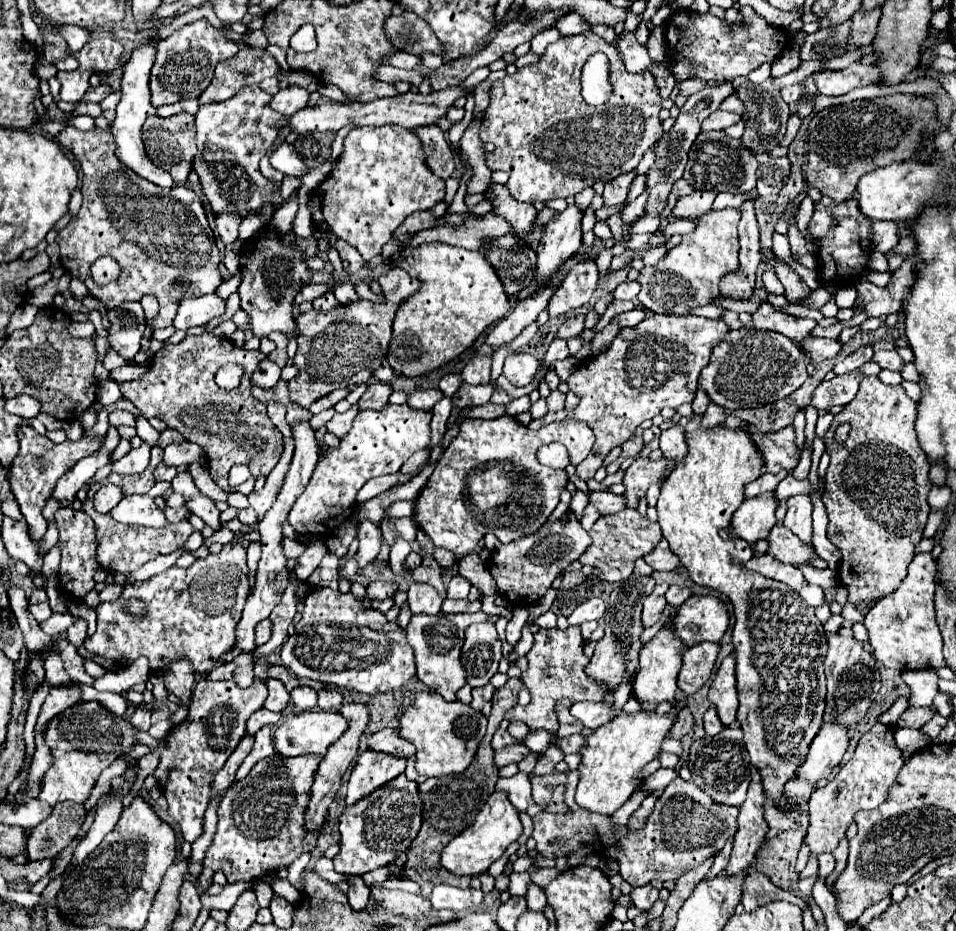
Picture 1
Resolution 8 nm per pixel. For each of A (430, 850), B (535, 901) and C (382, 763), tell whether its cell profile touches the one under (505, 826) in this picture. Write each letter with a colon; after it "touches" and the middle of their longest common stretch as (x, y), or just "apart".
A: touches (455, 837)
B: apart
C: apart

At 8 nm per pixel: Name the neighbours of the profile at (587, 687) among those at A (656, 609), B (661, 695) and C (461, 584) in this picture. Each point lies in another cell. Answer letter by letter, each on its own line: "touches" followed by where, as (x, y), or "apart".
A: apart
B: apart
C: apart

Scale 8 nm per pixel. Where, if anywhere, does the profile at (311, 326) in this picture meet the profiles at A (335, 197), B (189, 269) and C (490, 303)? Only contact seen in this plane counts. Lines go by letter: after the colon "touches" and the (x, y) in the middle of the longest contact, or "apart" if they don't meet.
A: apart
B: apart
C: touches (413, 293)

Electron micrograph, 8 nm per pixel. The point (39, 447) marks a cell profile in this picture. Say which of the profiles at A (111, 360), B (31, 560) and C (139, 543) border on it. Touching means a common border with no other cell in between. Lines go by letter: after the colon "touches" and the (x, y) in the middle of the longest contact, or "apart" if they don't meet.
A: apart
B: touches (28, 532)
C: apart

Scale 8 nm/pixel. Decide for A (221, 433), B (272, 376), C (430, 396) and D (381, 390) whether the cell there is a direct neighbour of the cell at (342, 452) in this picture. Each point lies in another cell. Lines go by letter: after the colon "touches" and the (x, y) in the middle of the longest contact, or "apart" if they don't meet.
A: apart
B: apart
C: touches (417, 408)
D: touches (374, 409)

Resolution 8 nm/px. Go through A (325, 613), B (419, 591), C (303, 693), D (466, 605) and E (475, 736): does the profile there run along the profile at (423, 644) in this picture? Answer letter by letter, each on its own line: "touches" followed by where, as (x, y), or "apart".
A: touches (412, 651)
B: touches (427, 614)
C: apart
D: touches (460, 612)
E: touches (440, 695)

